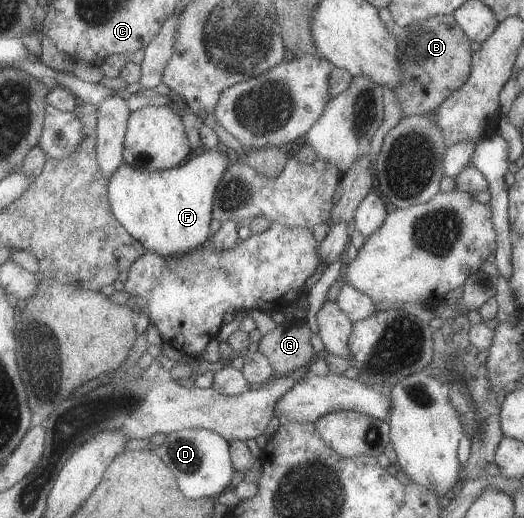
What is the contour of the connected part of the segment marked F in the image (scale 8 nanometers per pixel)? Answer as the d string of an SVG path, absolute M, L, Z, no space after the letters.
M217 148L207 149L204 153L167 170L145 170L123 161L107 179L110 211L127 233L143 245L146 252L171 256L193 250L200 244L204 245L210 238L211 232L208 224L213 218L211 216L213 197L228 166L226 153L218 151Z

